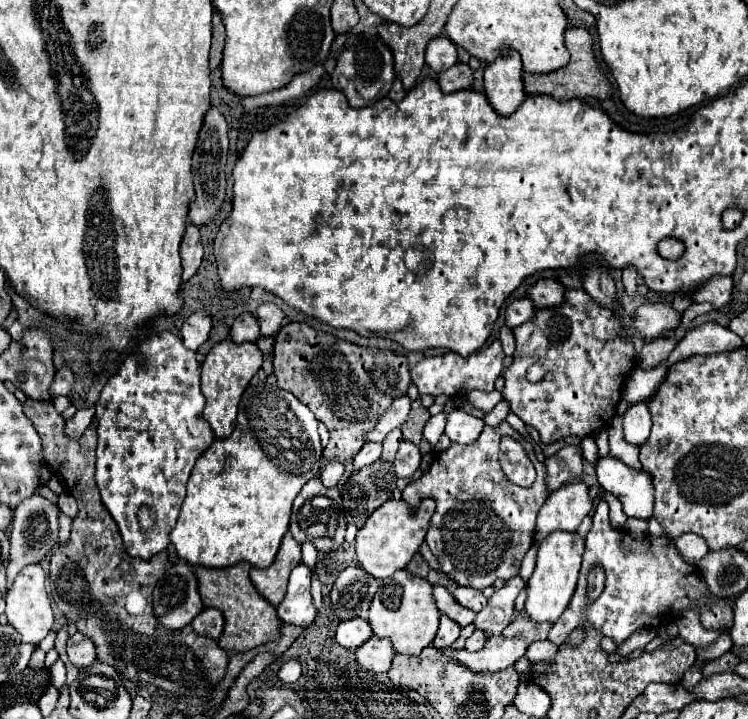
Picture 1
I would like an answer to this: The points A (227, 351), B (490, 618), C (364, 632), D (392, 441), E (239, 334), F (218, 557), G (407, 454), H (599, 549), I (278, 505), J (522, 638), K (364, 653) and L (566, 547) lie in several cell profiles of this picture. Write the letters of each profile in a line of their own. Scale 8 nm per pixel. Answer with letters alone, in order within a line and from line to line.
A
B
C
D
E
F I
G
H
J
K
L

